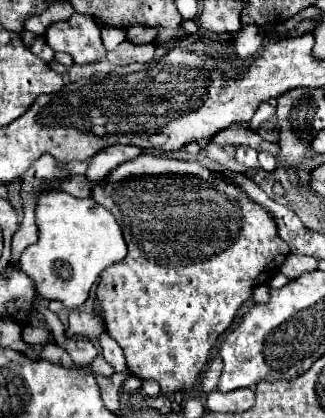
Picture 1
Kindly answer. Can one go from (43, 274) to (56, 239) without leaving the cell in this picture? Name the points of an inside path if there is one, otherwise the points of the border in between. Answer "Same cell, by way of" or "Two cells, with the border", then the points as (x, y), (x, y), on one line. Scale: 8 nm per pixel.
Same cell, by way of (44, 262), (52, 253)

